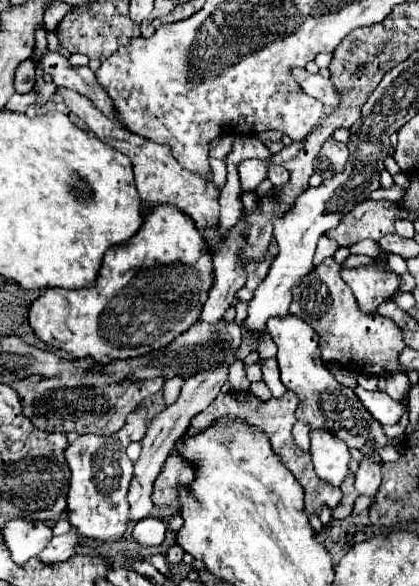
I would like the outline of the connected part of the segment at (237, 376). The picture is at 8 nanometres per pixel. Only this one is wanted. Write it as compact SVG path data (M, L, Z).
M236 360L236 364L230 366L228 382L230 382L230 386L232 386L234 390L242 390L242 392L248 390L250 382L248 382L248 378L246 378L246 372L244 372L244 364L242 364L242 360Z

